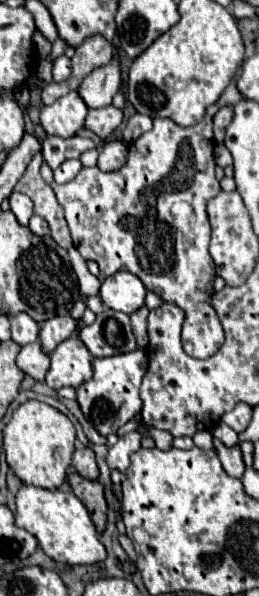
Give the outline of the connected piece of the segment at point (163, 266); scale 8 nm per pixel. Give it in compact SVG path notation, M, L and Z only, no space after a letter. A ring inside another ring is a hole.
M235 80L195 126L183 128L173 120L155 118L153 128L129 144L127 162L117 172L101 172L97 166L81 168L71 182L57 184L53 170L45 162L41 164L41 176L65 208L73 244L81 256L99 264L101 278L121 270L133 272L147 290L177 304L185 312L183 348L193 358L209 358L225 340L217 312L209 304L217 274L209 256L207 200L221 192L215 178L213 116L219 108L233 106L243 98Z

